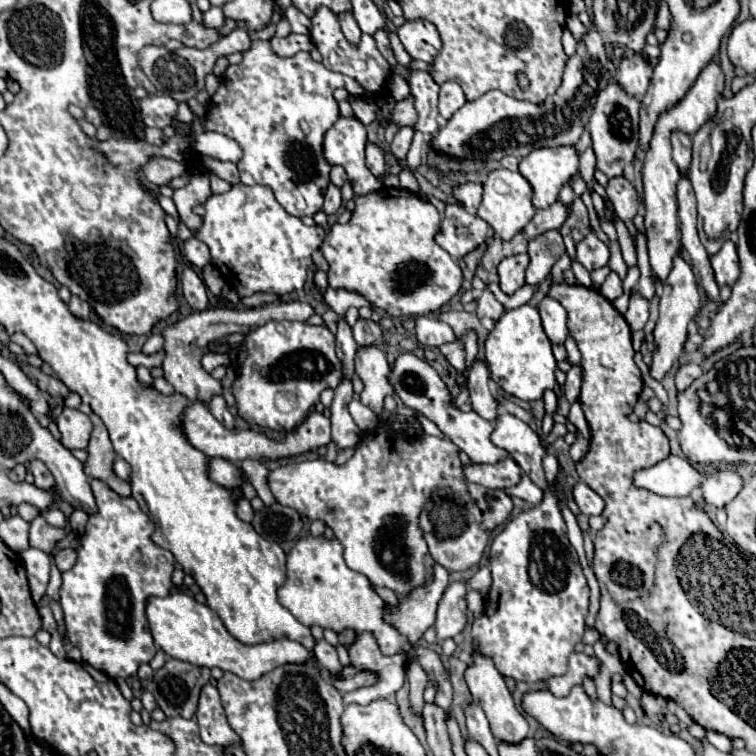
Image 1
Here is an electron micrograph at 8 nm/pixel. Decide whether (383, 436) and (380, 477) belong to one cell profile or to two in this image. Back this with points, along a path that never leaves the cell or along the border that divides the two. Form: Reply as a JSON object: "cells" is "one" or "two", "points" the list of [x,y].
{"cells":"one","points":[[385,457]]}

